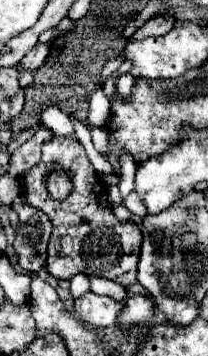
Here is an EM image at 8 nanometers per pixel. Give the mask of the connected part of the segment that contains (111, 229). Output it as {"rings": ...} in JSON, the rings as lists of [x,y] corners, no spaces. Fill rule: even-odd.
{"rings":[[[74,135],[54,137],[44,143],[42,161],[22,179],[22,193],[32,207],[44,211],[52,221],[53,230],[46,259],[46,269],[52,277],[70,279],[78,273],[84,273],[116,281],[122,287],[136,283],[142,233],[132,221],[118,221],[112,213],[112,207],[104,203],[102,195],[108,195],[106,187],[96,179],[96,171]],[[56,169],[64,169],[70,175],[74,191],[66,199],[54,199],[44,187],[46,173]]]}

